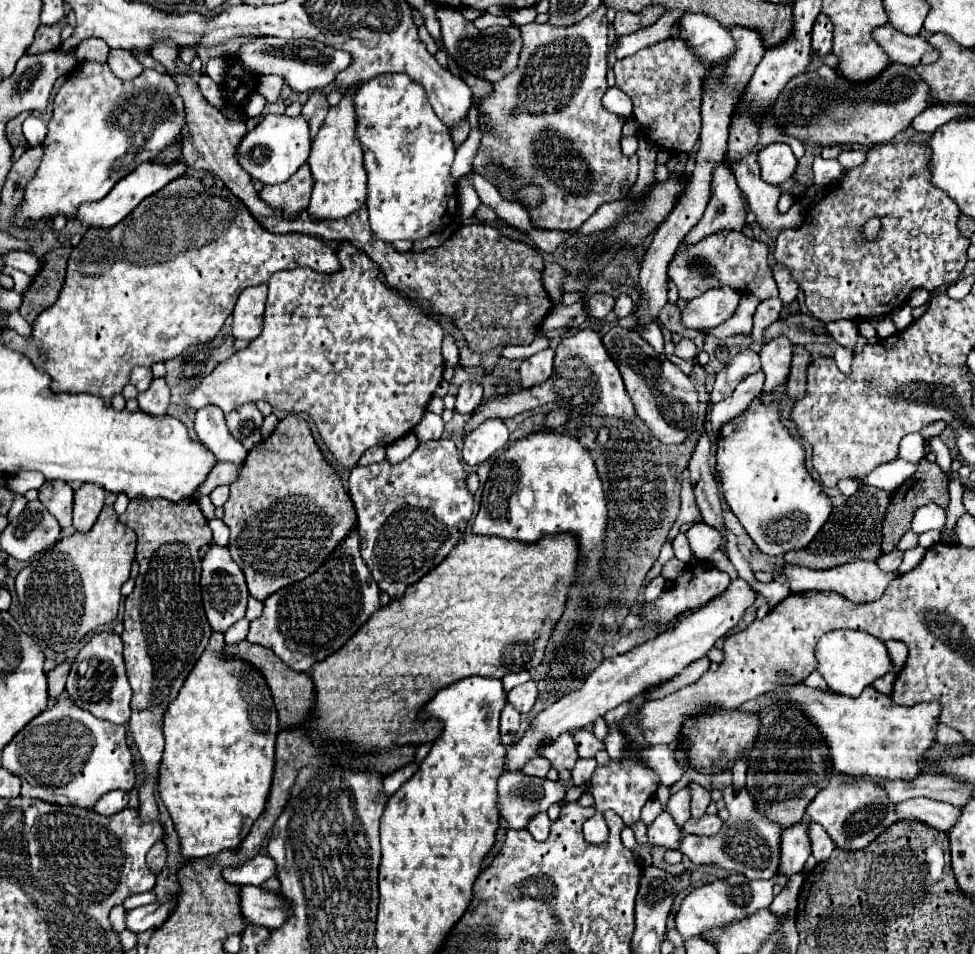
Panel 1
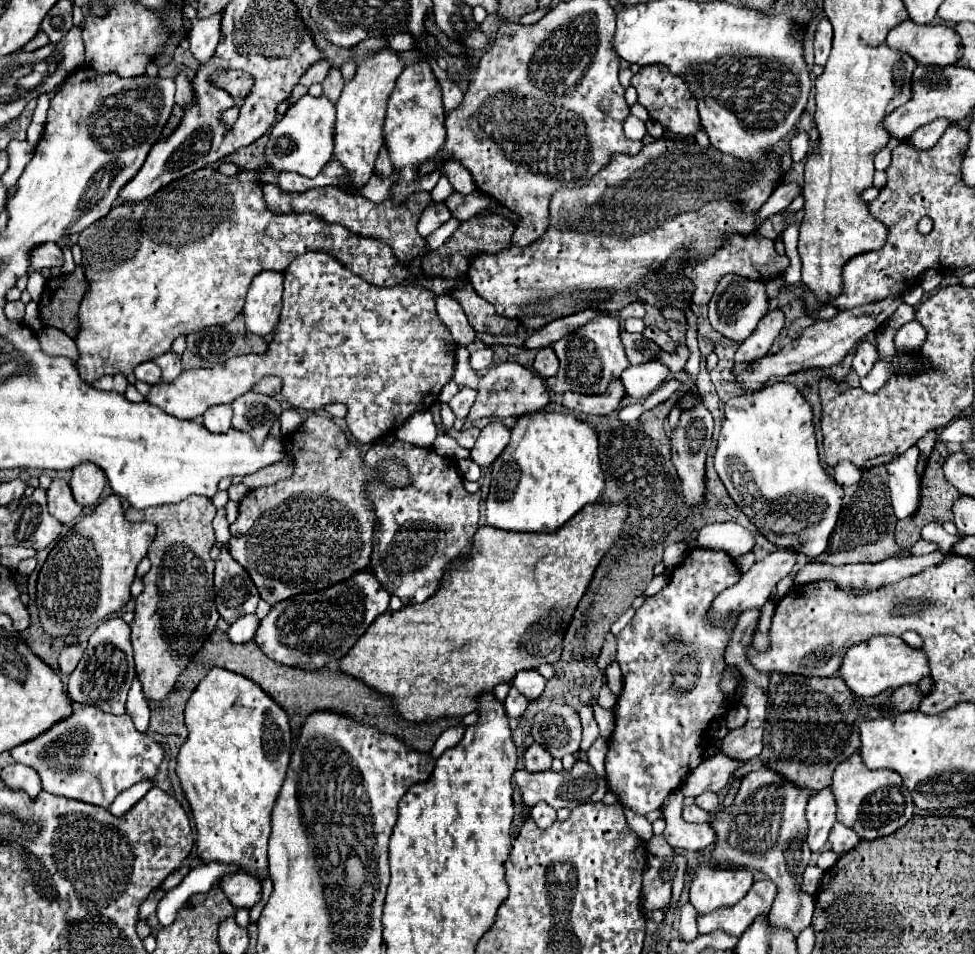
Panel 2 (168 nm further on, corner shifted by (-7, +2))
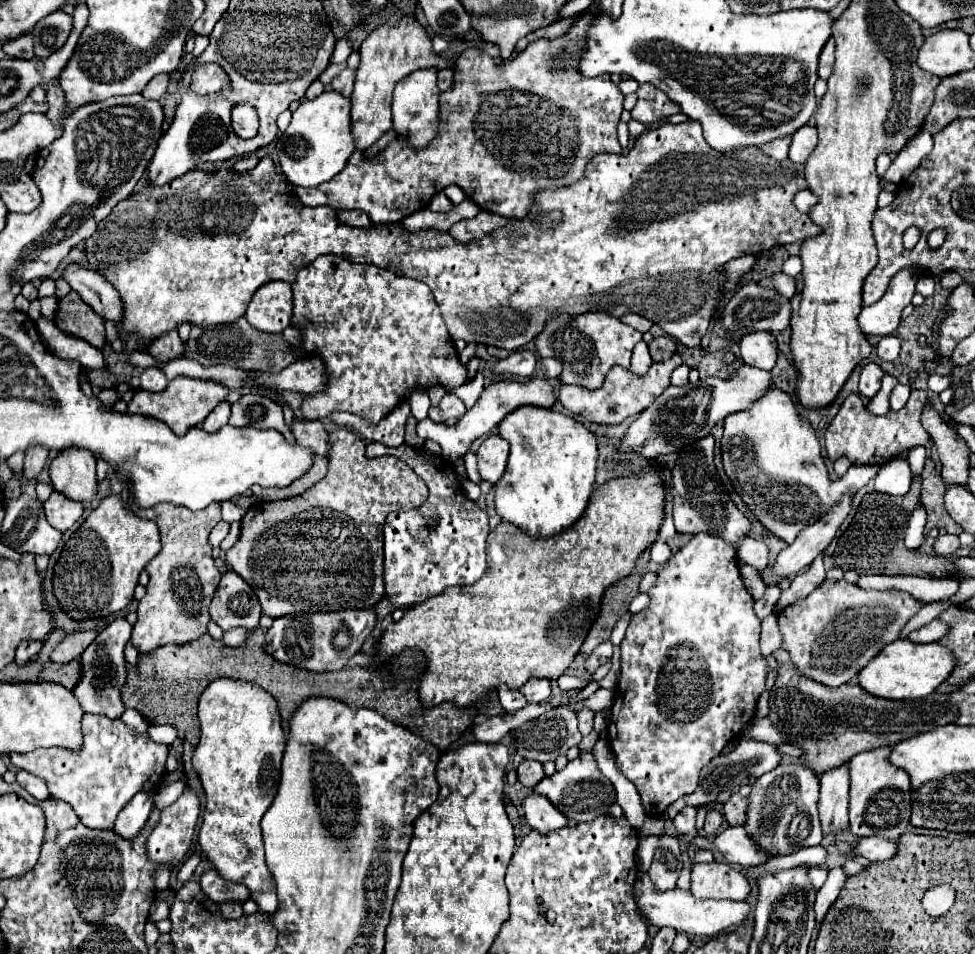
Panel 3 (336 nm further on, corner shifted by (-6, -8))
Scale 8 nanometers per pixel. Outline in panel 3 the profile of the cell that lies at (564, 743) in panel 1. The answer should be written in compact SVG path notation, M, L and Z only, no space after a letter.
M558 707L558 709L542 713L538 719L532 719L532 721L520 725L518 729L514 729L512 737L514 737L514 747L516 747L518 755L522 755L524 759L536 759L540 763L554 761L558 755L566 755L566 751L570 747L578 745L582 739L580 731L578 731L576 713L568 707Z

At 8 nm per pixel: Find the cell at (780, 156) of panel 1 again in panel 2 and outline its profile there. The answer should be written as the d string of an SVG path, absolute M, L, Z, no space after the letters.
M797 133L793 139L791 139L791 159L797 163L797 161L801 161L805 155L807 155L807 151L809 151L809 137L807 137L807 133Z

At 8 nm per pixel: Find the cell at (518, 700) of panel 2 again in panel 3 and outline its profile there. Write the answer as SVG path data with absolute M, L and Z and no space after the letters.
M506 685L498 687L498 697L500 697L500 703L502 703L504 711L508 711L508 713L514 713L514 711L526 707L526 703L528 703L526 697L518 689L510 689Z

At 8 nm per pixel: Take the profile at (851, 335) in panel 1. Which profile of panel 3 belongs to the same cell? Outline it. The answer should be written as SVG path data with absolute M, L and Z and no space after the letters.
M868 363L860 373L860 393L866 399L874 399L882 387L884 371L876 363Z

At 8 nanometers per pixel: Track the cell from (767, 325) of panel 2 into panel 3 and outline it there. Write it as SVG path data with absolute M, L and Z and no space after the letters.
M754 333L740 339L740 357L746 365L770 371L776 365L776 339L772 333Z

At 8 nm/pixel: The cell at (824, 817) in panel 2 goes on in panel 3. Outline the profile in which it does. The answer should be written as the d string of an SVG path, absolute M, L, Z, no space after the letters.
M848 763L822 773L818 811L824 835L828 835L830 831L848 829L848 789L850 789Z

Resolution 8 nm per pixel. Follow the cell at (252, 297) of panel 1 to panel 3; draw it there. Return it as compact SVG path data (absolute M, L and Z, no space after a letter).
M270 281L262 285L246 309L252 327L266 333L282 333L292 319L292 289L288 283Z

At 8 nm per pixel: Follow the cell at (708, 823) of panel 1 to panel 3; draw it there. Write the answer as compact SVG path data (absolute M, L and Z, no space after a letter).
M684 807L676 817L674 817L674 829L678 833L688 833L688 831L694 831L696 827L696 809L694 807Z

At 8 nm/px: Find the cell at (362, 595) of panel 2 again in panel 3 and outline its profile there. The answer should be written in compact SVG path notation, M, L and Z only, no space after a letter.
M346 609L334 613L302 613L302 615L286 615L274 619L274 625L266 635L266 651L274 655L274 659L282 659L284 663L308 669L308 671L338 671L344 669L350 657L354 657L368 635L376 625L374 609Z

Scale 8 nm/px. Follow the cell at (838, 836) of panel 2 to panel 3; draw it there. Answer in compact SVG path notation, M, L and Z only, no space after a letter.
M864 837L860 843L854 847L860 857L866 857L870 861L886 861L896 855L898 851L898 841L892 839L874 839L874 837Z

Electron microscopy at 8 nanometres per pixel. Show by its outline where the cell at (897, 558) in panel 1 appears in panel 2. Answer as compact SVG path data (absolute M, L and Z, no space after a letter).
M919 539L911 549L909 549L909 555L913 555L913 557L919 557L919 555L927 555L927 553L931 553L931 551L935 551L937 547L933 545L933 543L929 543L929 541L923 541L923 539Z

